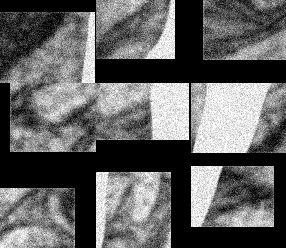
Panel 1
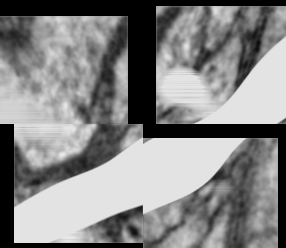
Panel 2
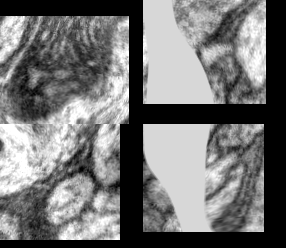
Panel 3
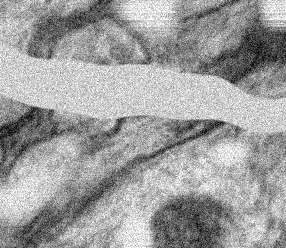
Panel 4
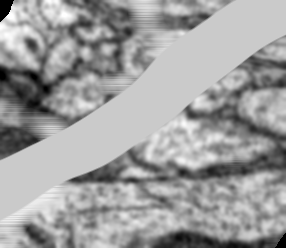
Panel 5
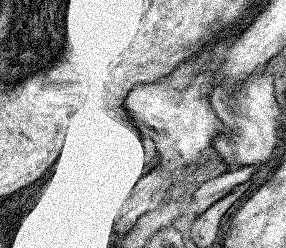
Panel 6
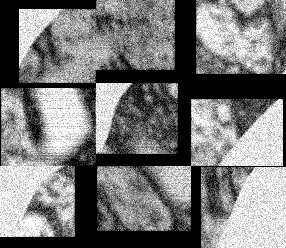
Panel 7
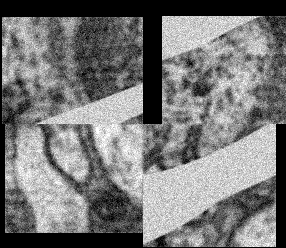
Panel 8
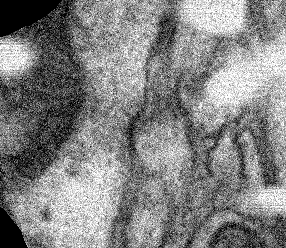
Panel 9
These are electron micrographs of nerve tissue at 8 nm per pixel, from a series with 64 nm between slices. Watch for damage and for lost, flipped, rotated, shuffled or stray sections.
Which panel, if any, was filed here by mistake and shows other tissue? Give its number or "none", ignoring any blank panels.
8

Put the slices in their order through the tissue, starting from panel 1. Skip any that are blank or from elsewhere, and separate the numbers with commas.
1, 7, 9, 3, 6, 4, 5, 2

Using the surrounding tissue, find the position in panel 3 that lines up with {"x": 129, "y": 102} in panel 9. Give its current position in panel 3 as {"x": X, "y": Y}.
{"x": 124, "y": 113}

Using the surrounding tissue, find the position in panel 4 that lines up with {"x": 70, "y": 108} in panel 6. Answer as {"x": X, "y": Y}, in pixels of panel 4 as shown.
{"x": 195, "y": 160}

